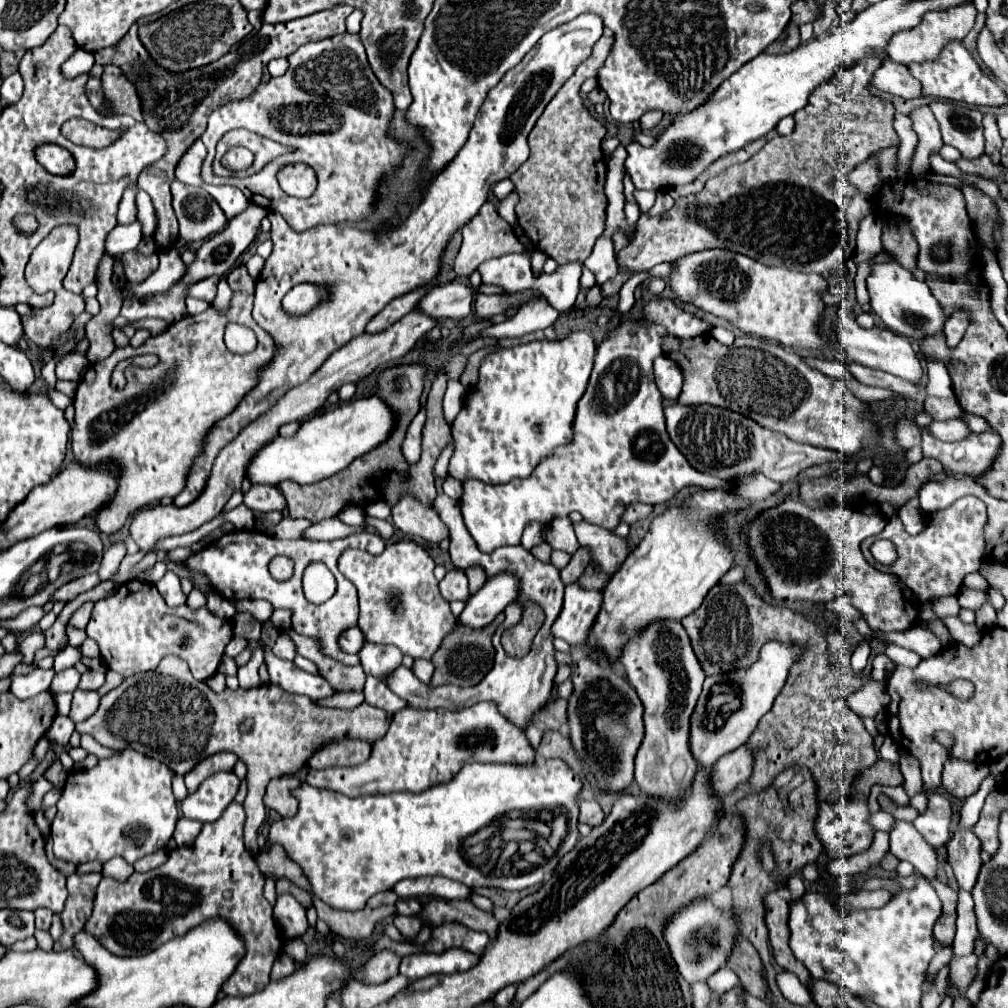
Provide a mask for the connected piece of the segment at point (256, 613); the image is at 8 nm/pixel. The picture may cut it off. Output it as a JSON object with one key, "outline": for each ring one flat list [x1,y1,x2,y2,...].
{"outline":[[231,598,229,600,237,612,249,612,253,618,257,620,269,620,271,618,271,612,273,612,273,606,269,602,263,602,263,600,237,600,237,598]]}

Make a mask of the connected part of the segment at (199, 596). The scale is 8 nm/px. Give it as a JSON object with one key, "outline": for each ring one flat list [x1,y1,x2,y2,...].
{"outline":[[193,589,187,596,186,604,192,610,197,610,206,605,206,598,199,590]]}

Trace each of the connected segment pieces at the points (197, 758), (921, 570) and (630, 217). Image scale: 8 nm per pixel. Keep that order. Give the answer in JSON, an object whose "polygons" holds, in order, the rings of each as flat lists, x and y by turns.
{"polygons":[[[165,656,161,664,155,670,141,672,137,676,129,676,123,680,121,686,111,690,101,698,99,710,85,722,77,724,79,734,91,734,101,746,111,750,121,748,133,748,145,756,157,758,163,764,169,764,179,776,185,776,189,770,193,770,203,758,213,756,217,752,233,752,247,764,247,788,249,794,243,802,247,820,245,820,245,848,255,856,259,852,257,844,257,828,265,820,265,806,263,796,265,788,273,778,287,776,299,772,303,766,307,766,313,752,321,750,325,744,333,740,345,740,345,738,359,738,363,742,375,744,379,738,383,738,389,730,391,714,373,708,369,704,361,704,353,710,341,710,341,708,323,708,317,706,307,696,295,696,287,694,279,684,263,684,259,688,237,688,223,692,213,692,205,682,199,682,191,676,187,664,177,656]],[[973,496,959,498,949,508,931,512,927,516,927,528,917,536,905,532,899,514,893,514,887,520,885,530,877,536,865,539,861,543,861,550,869,563,876,567,876,560,870,552,870,546,878,539,887,539,897,546,897,562,887,572,899,576,917,596,919,600,927,602,933,598,955,596,961,588,963,576,969,572,977,572,983,558,985,558,985,526,987,526,987,512,985,504]],[[625,202,625,216,627,216,627,226,629,226,629,238,633,238,637,220,639,220,639,216,641,216,639,206,637,206,637,204,631,204,631,202]]]}

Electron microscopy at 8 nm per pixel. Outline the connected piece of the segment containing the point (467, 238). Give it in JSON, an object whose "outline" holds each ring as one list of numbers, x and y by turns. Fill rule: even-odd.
{"outline":[[487,200,479,214,463,228,463,244,461,244,461,250,455,258,455,264,453,264,453,270,457,276,468,275,468,268,471,268,471,264,478,264,485,262,485,260,491,260,491,258,499,258,499,256,505,256,505,254,523,254,525,252,525,246,517,240,513,228,497,214,497,208,491,200]]}

